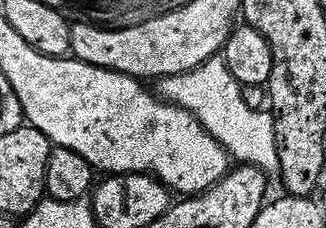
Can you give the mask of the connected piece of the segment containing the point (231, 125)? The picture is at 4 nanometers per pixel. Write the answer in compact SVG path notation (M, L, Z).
M208 65L206 68L191 71L190 74L181 74L174 79L175 92L170 101L176 106L196 108L206 98L211 98L211 122L209 129L217 141L222 142L228 155L237 162L256 166L270 177L278 177L280 172L279 149L276 144L276 117L272 111L254 110L247 102L237 100L231 71L226 65Z

